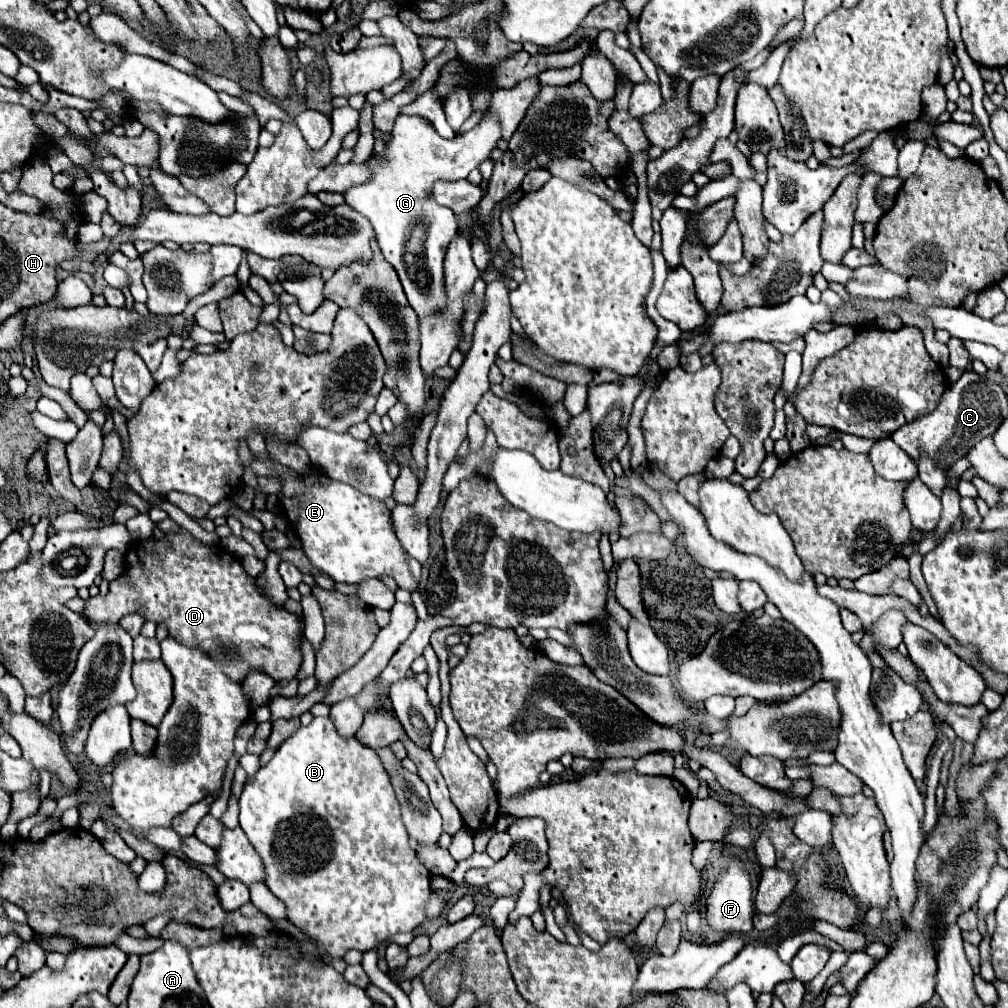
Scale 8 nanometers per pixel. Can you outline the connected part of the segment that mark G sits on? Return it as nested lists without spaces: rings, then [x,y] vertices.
[[[401,114],[401,116],[397,116],[391,134],[393,134],[393,140],[387,144],[385,158],[371,156],[367,160],[373,166],[371,182],[363,184],[363,186],[349,188],[345,192],[345,202],[351,208],[355,208],[359,214],[369,218],[371,226],[375,228],[379,248],[381,248],[385,260],[397,270],[411,308],[417,312],[419,318],[425,318],[429,314],[437,314],[437,312],[443,312],[447,308],[443,258],[445,258],[445,252],[447,252],[451,238],[457,234],[457,228],[459,228],[455,214],[449,208],[441,207],[433,202],[433,198],[429,196],[431,186],[435,180],[463,180],[463,178],[467,178],[471,170],[475,170],[483,160],[489,158],[489,152],[497,146],[499,138],[501,138],[501,128],[499,128],[495,114],[489,114],[477,128],[465,132],[463,136],[455,136],[451,140],[445,140],[435,132],[433,124],[427,122],[425,118]]]

